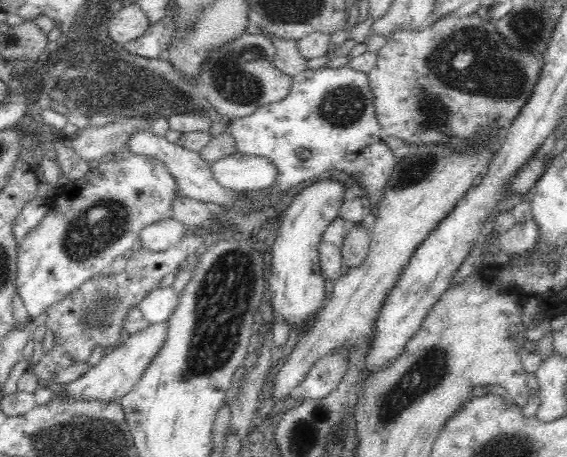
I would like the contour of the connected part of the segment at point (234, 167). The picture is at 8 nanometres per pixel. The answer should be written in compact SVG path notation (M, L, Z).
M236 154L211 163L215 183L227 191L241 193L269 188L278 175L277 169L263 157Z

